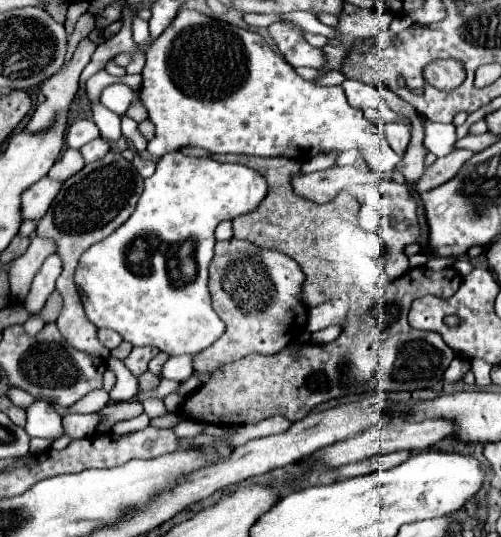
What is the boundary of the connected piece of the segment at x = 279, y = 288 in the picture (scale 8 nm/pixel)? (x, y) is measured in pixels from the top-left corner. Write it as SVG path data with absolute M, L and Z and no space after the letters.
M223 240L215 244L215 256L209 264L209 290L213 298L213 308L217 310L219 318L227 324L227 332L209 348L205 348L201 354L193 356L193 370L209 374L217 366L235 362L247 354L259 352L259 354L277 354L285 346L297 340L305 332L307 324L307 308L301 300L301 288L305 282L305 274L299 270L299 264L291 260L289 256L281 254L279 250L265 250L261 246L255 246L247 240Z

